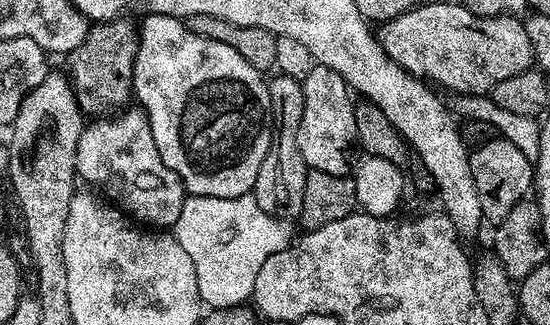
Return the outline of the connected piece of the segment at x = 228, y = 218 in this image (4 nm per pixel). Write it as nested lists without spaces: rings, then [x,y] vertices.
[[[251,193],[239,197],[189,195],[179,213],[179,221],[173,224],[171,231],[176,235],[179,245],[183,245],[187,257],[191,257],[191,265],[195,265],[195,281],[199,281],[202,304],[209,309],[232,309],[240,303],[248,304],[252,300],[255,277],[259,277],[263,261],[267,261],[271,253],[279,253],[289,247],[295,238],[293,226],[288,219],[274,219],[273,216],[263,213],[263,209],[259,209],[259,201],[255,201]]]

